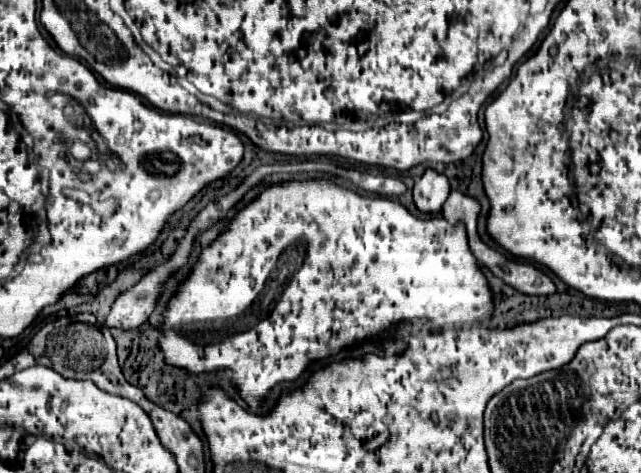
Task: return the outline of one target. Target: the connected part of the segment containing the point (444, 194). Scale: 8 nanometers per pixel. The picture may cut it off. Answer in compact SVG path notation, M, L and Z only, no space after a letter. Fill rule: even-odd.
M425 170L423 178L413 186L415 206L427 214L439 214L449 194L451 194L449 180L435 170Z

